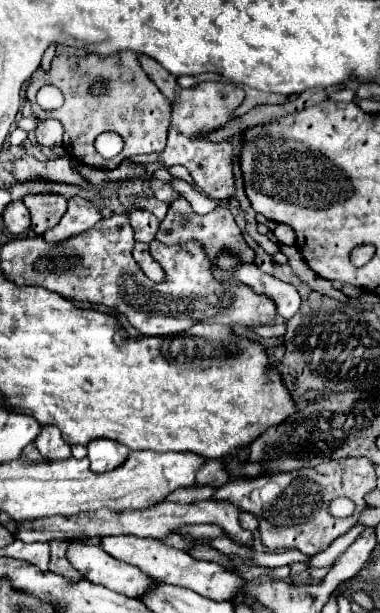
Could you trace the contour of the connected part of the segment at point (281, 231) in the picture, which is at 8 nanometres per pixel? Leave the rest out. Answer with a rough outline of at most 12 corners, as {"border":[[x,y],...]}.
{"border":[[278,224],[274,236],[280,244],[294,246],[296,234],[290,226]]}

